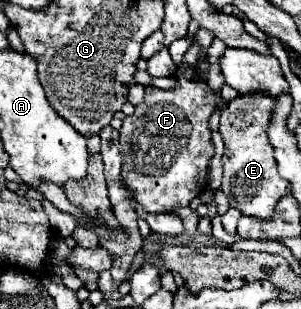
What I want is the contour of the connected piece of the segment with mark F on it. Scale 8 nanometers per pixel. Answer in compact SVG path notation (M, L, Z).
M197 74L177 76L177 88L159 90L147 86L145 100L135 106L135 114L123 120L121 156L123 180L135 190L135 202L149 214L171 212L173 208L189 206L207 188L207 170L213 156L209 116L215 108L225 108L225 100L211 92L205 80Z

